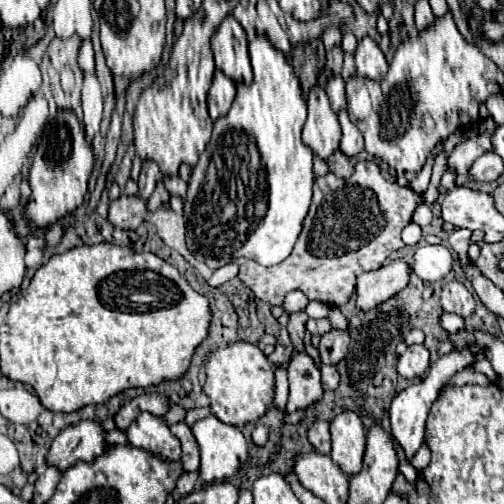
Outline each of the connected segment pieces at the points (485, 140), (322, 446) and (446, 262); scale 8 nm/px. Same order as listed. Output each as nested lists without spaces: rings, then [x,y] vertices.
[[[482,132],[474,138],[468,138],[460,142],[452,154],[448,156],[448,168],[456,170],[456,174],[464,174],[484,152],[492,152],[492,136],[488,132]]]
[[[316,420],[310,428],[308,428],[308,440],[310,444],[322,452],[322,454],[330,454],[330,432],[328,432],[328,422],[326,420]]]
[[[418,244],[414,252],[414,264],[412,270],[424,280],[424,282],[436,282],[442,280],[452,266],[450,250],[442,244]]]

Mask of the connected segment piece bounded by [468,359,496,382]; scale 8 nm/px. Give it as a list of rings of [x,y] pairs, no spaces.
[[[482,359],[474,362],[474,364],[470,364],[468,368],[472,368],[472,370],[476,370],[476,372],[485,374],[488,376],[488,380],[490,380],[490,382],[496,382],[496,372],[488,360]]]

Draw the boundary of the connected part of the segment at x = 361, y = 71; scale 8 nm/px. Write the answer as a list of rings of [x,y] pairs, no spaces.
[[[368,36],[362,38],[356,48],[356,74],[370,80],[380,80],[386,72],[388,62],[378,44]]]

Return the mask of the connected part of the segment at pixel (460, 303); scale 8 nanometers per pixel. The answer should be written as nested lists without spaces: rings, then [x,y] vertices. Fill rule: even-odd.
[[[452,280],[448,282],[444,288],[442,288],[442,296],[440,296],[440,302],[442,302],[442,308],[444,312],[454,312],[454,314],[460,314],[464,318],[468,318],[474,308],[476,308],[476,302],[474,302],[474,296],[468,292],[468,288],[458,282],[458,280]]]

